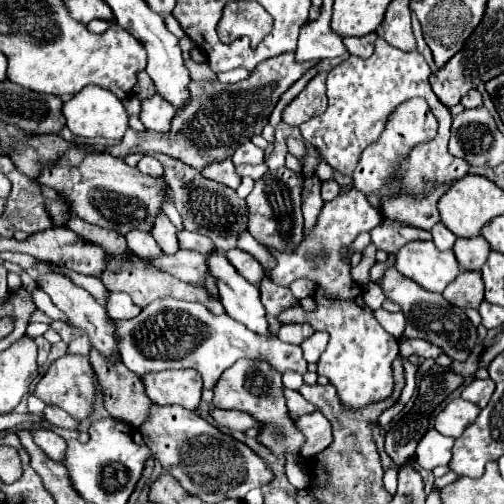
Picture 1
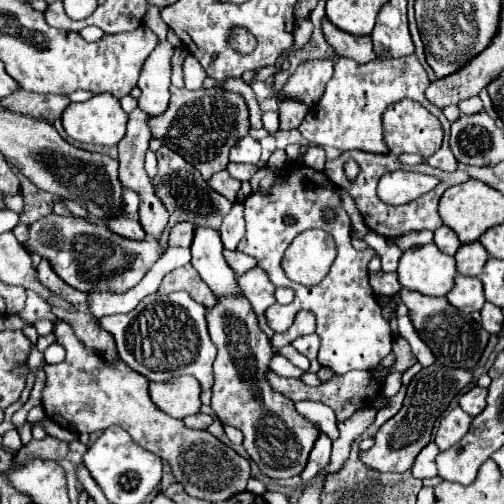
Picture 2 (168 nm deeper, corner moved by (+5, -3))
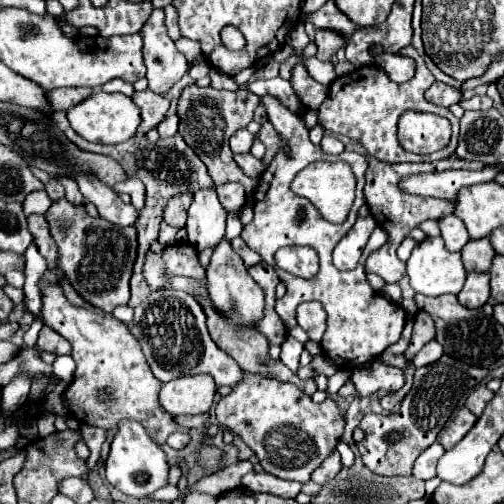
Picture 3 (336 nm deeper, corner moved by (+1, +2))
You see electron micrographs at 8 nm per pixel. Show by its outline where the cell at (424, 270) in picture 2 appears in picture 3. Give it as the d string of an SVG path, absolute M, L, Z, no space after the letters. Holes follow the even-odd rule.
M427 238L413 248L411 258L407 260L407 276L415 292L423 296L443 296L443 294L459 294L459 290L465 284L467 272L463 268L461 254L449 252L443 244L443 238Z

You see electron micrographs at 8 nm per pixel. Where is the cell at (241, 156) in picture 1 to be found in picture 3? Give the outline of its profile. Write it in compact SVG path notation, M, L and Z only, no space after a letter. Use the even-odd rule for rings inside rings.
M237 130L233 136L231 136L231 152L233 154L245 154L251 150L253 146L253 140L255 136L249 132L249 130Z

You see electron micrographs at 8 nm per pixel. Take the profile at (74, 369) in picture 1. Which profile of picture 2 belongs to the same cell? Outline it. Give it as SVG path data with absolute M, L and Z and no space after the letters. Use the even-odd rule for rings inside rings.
M55 321L53 335L65 349L67 357L59 365L45 365L47 385L43 389L43 409L51 421L75 433L105 431L111 425L121 425L143 449L169 461L173 475L193 497L225 501L245 491L251 477L247 459L237 455L211 433L189 429L183 421L163 413L151 401L147 389L149 381L145 377L137 375L137 371L129 369L123 361L109 365L101 355L85 349L85 345L77 341L69 323Z

